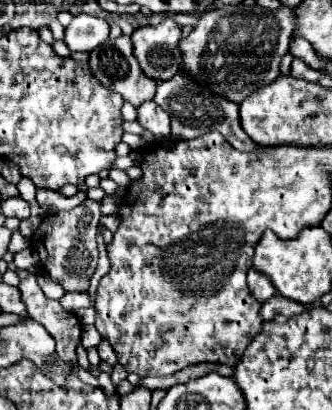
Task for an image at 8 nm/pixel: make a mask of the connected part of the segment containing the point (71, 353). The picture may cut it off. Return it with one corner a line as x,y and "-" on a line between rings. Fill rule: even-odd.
17,270
21,278
21,300
27,306
29,316
39,322
57,342
57,354
67,364
77,364
77,346
81,342
81,320
73,314
63,310
57,300
51,300
39,288
35,274
27,270

